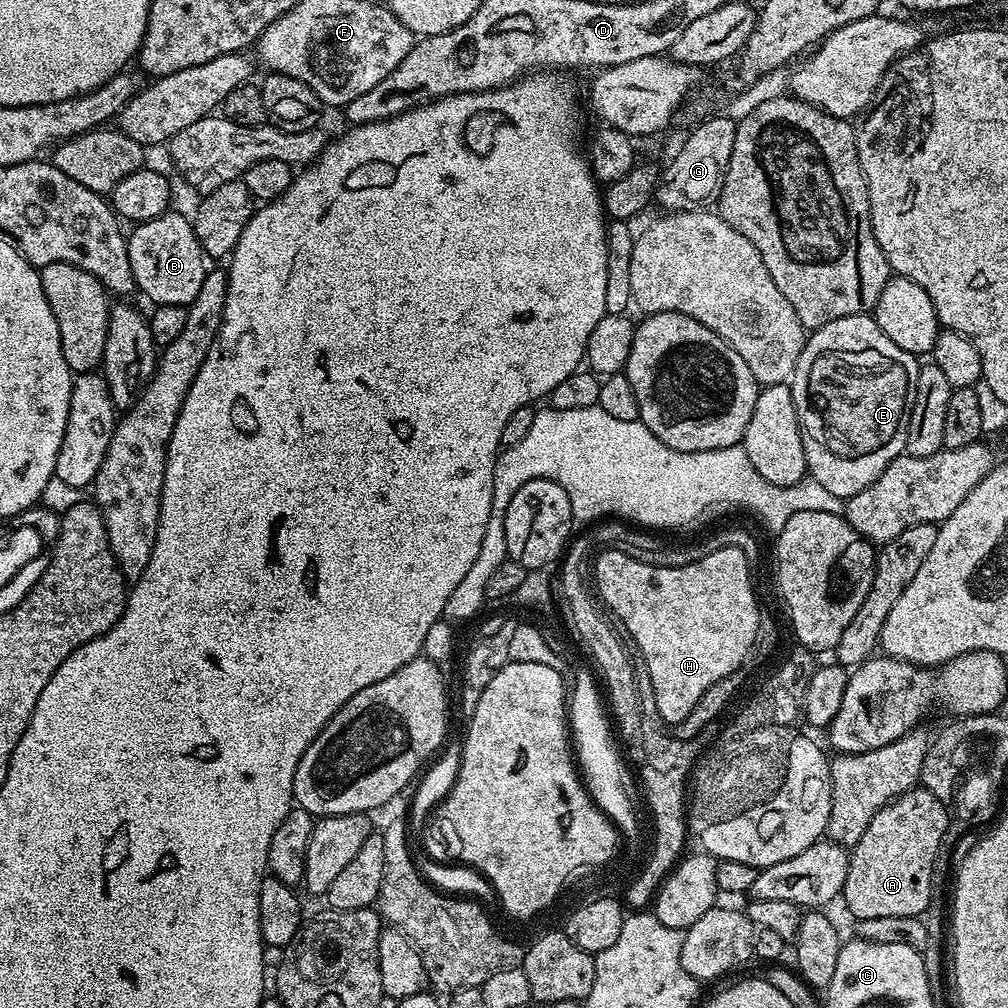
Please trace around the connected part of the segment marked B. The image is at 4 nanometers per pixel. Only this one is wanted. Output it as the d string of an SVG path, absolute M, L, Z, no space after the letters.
M171 210L163 212L158 218L146 220L135 225L127 237L130 270L136 279L137 289L145 292L153 305L190 305L202 290L202 278L206 271L206 253L196 237L193 221L179 216Z

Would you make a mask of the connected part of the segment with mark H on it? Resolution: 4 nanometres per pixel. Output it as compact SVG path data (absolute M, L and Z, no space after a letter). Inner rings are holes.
M734 545L718 547L700 561L673 568L642 564L627 554L611 550L603 551L596 558L595 591L603 607L623 624L634 642L638 642L638 650L642 650L642 658L646 658L646 670L650 670L654 702L665 725L680 724L682 718L698 706L698 698L702 698L714 682L733 675L736 667L747 658L752 643L753 646L757 643L762 622L760 608L756 605L756 592L752 589L751 570L742 550Z

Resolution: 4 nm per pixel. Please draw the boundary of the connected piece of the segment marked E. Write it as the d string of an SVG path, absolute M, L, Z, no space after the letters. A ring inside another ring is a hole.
M868 314L847 316L846 318L838 318L834 322L826 322L826 326L815 329L805 339L804 349L798 358L798 366L794 370L790 383L794 394L794 406L800 423L804 457L808 463L807 475L811 479L817 480L822 486L826 486L826 490L830 490L832 496L837 496L840 500L847 501L848 497L866 490L866 486L870 486L878 479L882 474L882 470L886 470L886 466L890 466L890 462L904 452L904 443L906 442L908 423L910 422L910 410L912 409L912 397L914 395L910 382L915 382L918 378L920 365L921 361L913 356L912 353L902 350L902 346L898 346L895 340L886 338L886 334L882 334L876 319Z

